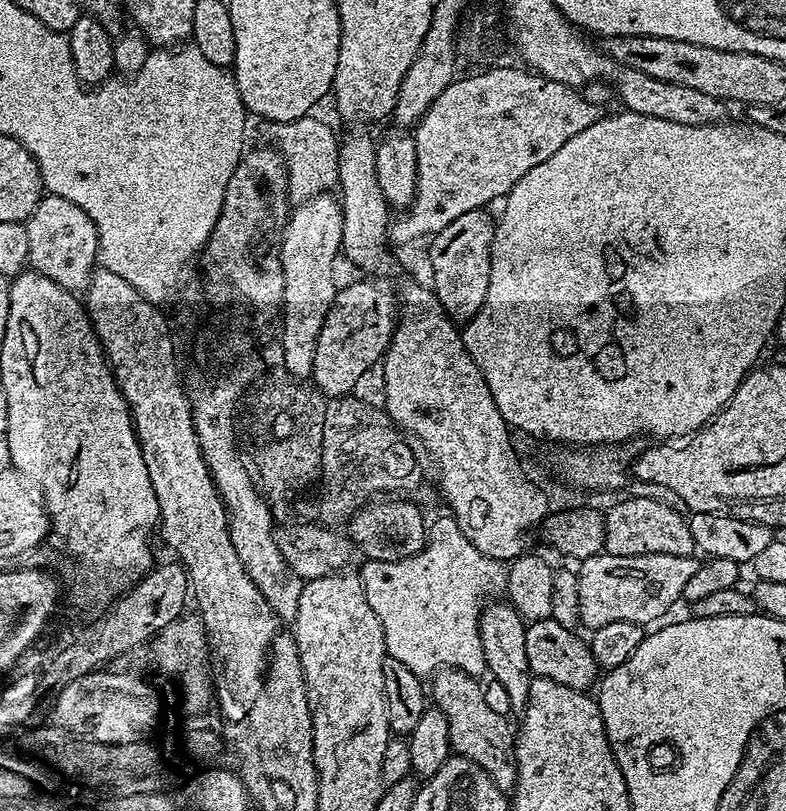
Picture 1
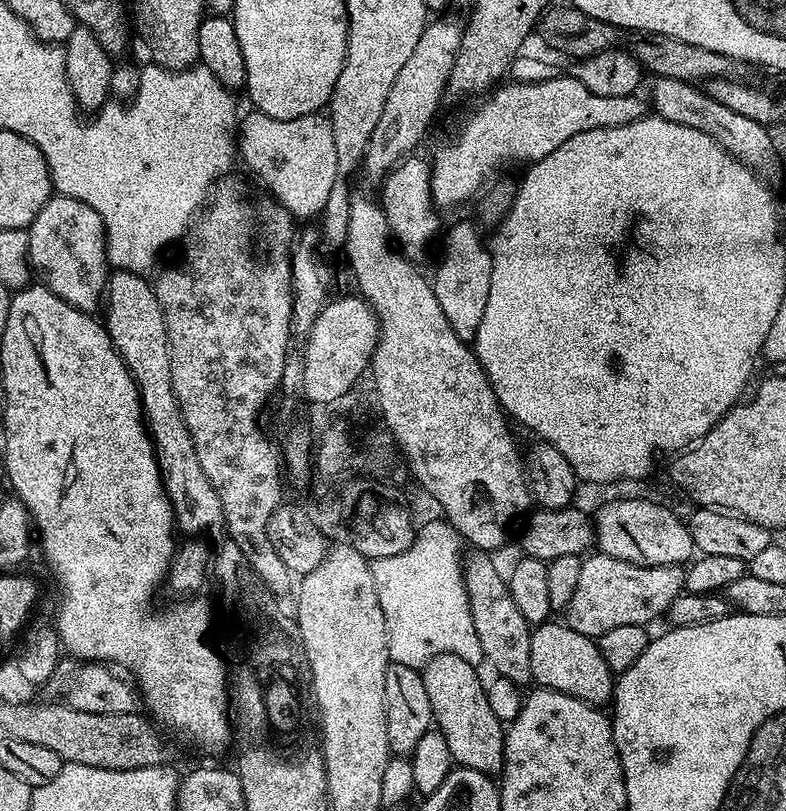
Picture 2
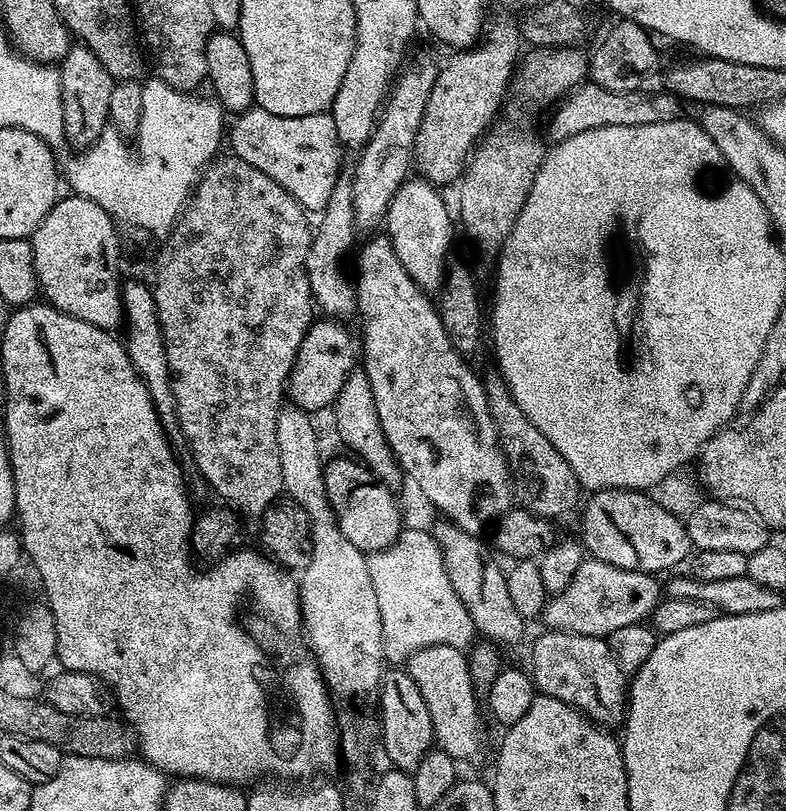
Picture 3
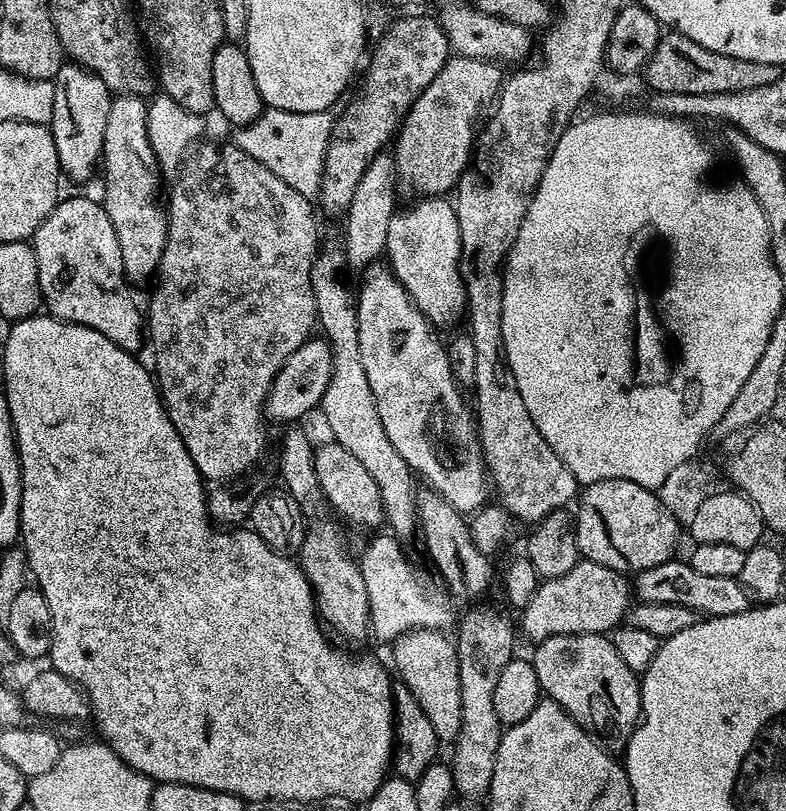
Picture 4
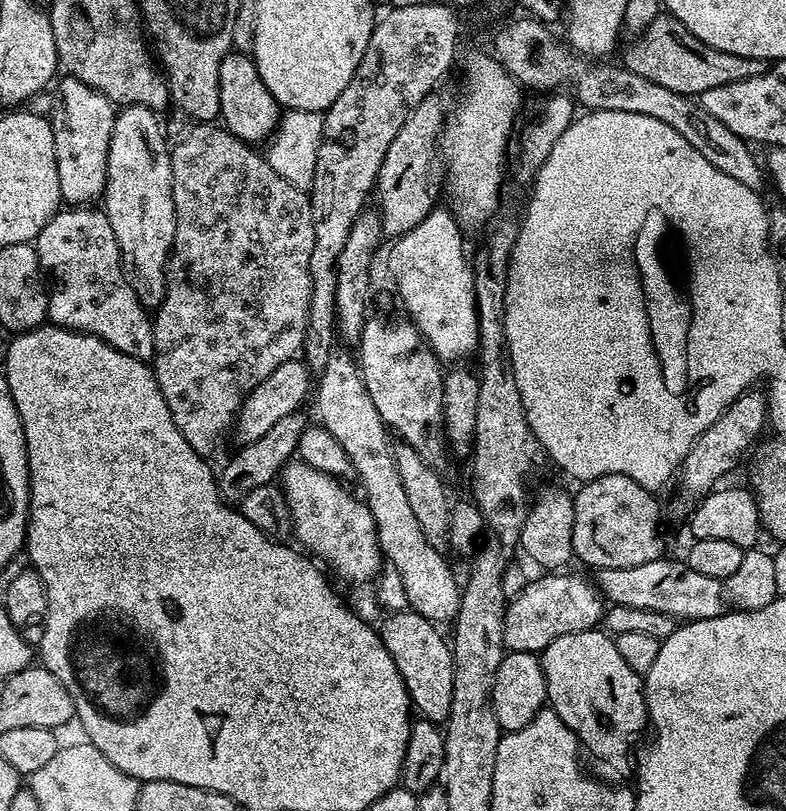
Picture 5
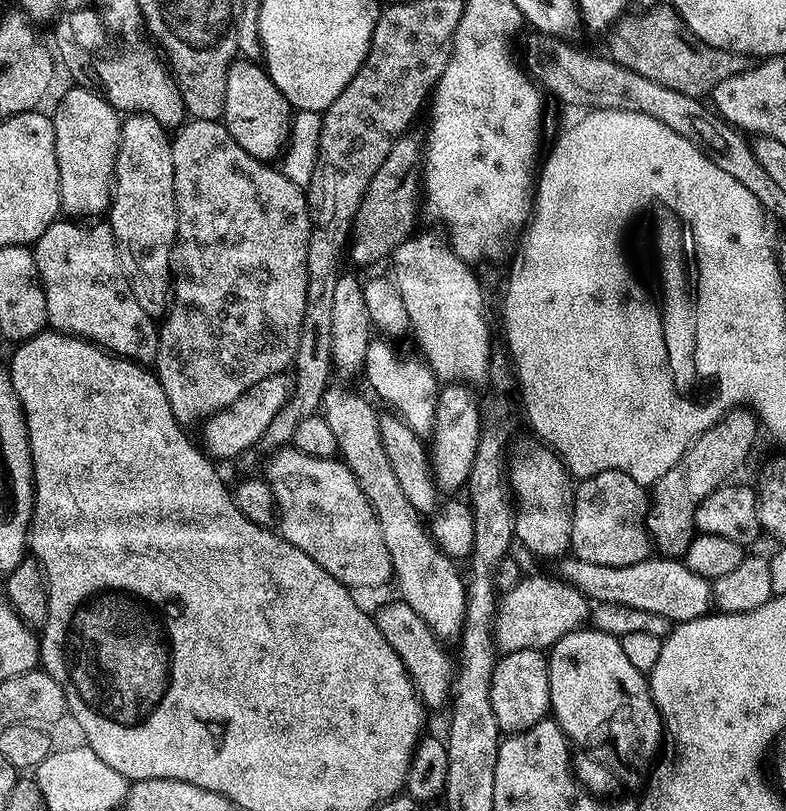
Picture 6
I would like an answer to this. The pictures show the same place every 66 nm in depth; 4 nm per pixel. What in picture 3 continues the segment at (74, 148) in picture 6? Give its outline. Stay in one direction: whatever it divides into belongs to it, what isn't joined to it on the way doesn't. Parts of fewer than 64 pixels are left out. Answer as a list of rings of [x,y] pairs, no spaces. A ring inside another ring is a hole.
[[[76,42],[66,55],[58,61],[60,85],[62,86],[62,122],[67,143],[87,146],[104,133],[110,121],[110,90],[113,86],[112,75],[94,58],[85,44]]]

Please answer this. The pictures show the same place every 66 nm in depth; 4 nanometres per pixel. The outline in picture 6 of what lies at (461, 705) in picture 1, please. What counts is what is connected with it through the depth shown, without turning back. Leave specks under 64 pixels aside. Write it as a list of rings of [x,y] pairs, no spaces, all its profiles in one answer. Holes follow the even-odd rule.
[[[393,598],[389,604],[381,606],[374,612],[374,619],[378,630],[382,630],[382,638],[394,646],[398,658],[402,658],[402,666],[412,679],[412,685],[416,687],[416,692],[420,695],[420,703],[425,709],[440,708],[443,706],[447,696],[450,696],[450,674],[448,678],[448,660],[442,652],[443,645],[438,638],[433,635],[426,622],[410,610],[410,606],[404,600]]]

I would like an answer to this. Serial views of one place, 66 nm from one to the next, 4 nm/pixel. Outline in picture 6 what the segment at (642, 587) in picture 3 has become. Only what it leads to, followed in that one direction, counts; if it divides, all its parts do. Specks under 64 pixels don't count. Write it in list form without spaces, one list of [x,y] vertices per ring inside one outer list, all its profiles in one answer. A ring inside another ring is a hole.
[[[525,575],[513,588],[507,589],[499,597],[494,611],[492,621],[492,639],[495,647],[501,653],[513,652],[514,650],[530,650],[539,648],[541,650],[551,649],[567,632],[575,632],[589,619],[590,601],[587,600],[574,586],[570,586],[564,580],[548,576]]]

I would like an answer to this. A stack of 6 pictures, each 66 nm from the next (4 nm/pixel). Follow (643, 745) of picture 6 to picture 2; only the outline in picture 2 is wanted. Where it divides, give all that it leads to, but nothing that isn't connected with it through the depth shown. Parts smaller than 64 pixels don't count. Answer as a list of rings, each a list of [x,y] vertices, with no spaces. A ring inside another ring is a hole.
[[[545,622],[532,628],[530,638],[530,670],[532,680],[539,687],[553,688],[562,694],[570,694],[593,706],[604,706],[611,701],[614,691],[614,673],[602,658],[600,645],[593,637],[578,634],[567,623]]]

